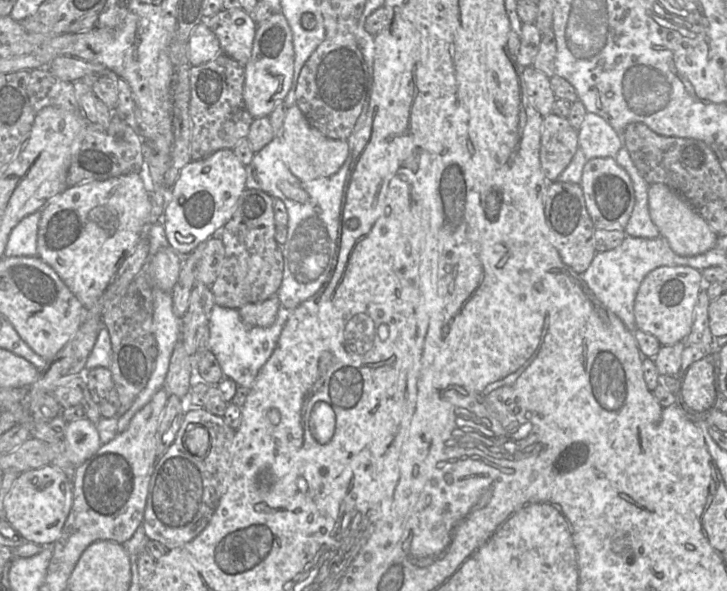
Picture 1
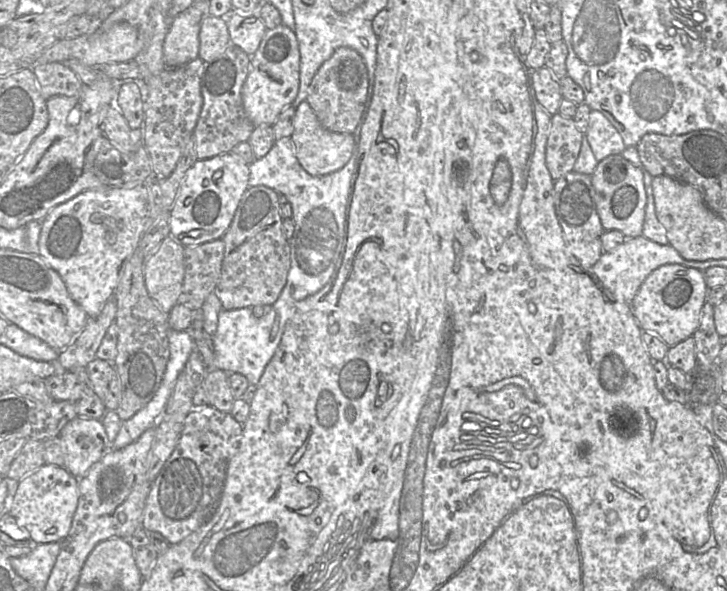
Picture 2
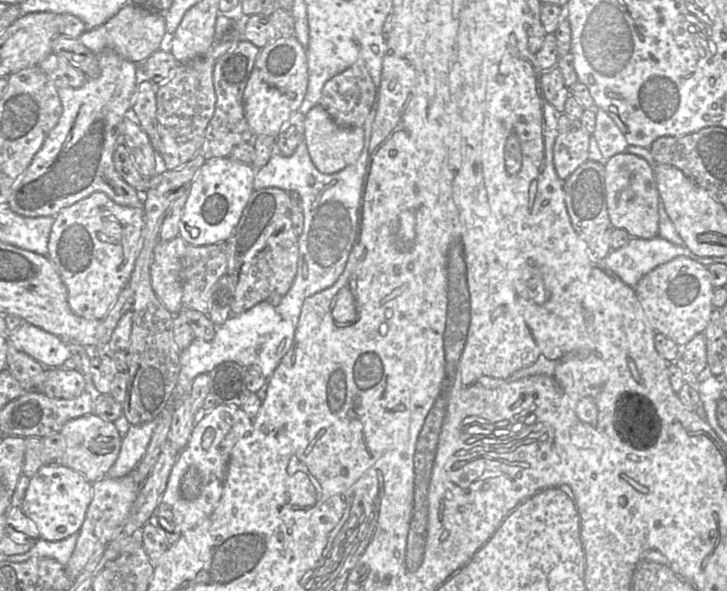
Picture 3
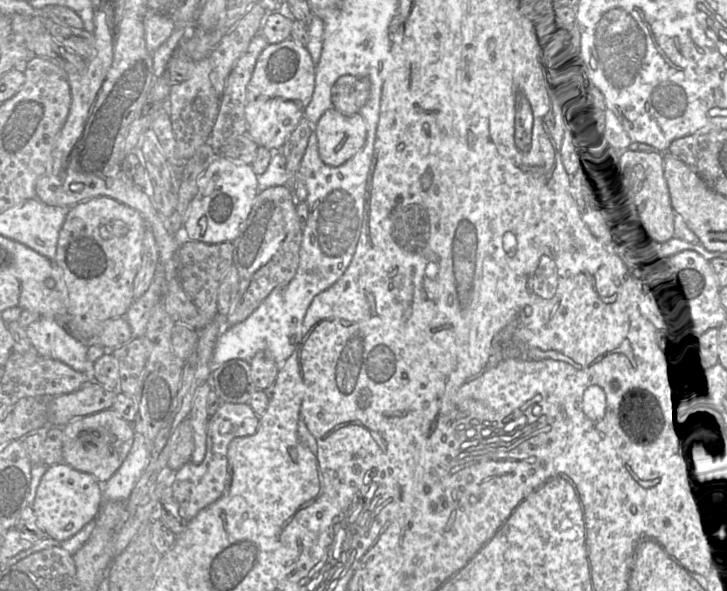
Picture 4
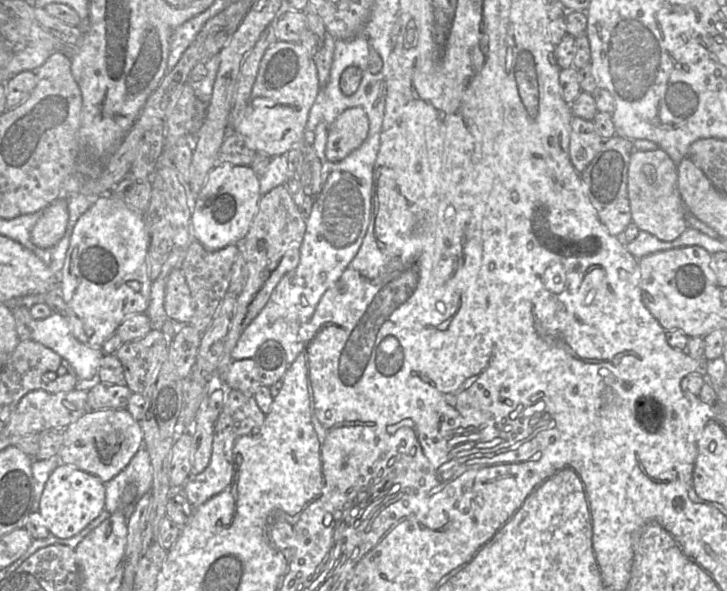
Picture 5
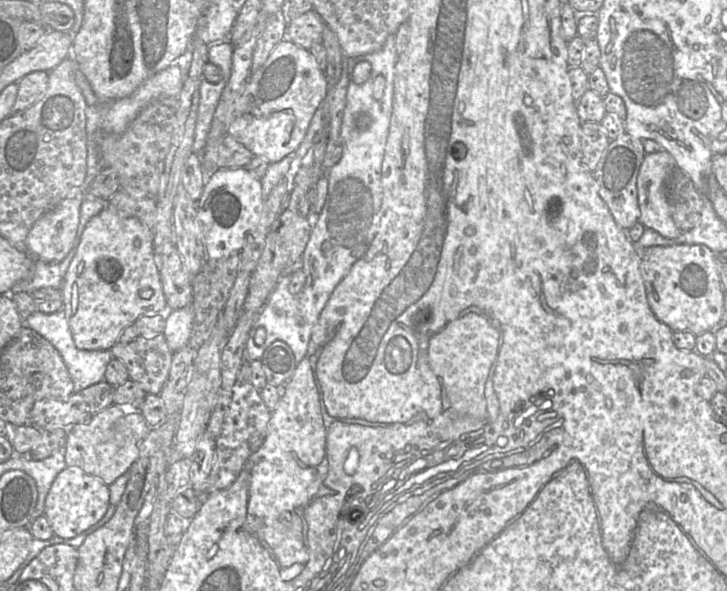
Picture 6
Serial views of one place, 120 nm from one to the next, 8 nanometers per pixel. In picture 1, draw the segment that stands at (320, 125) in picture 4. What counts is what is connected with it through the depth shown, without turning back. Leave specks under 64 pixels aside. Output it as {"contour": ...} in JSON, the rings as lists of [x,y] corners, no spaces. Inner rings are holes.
{"contour":[[[295,104],[286,110],[281,135],[287,143],[287,166],[302,181],[310,181],[335,174],[348,157],[347,140],[325,137],[312,127],[300,108]]]}

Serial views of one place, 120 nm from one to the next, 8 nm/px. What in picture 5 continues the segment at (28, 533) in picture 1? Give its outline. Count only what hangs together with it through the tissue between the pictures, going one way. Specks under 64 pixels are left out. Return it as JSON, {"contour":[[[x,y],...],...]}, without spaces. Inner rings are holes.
{"contour":[[[60,464],[50,474],[39,505],[39,513],[50,535],[68,539],[82,531],[104,510],[105,485],[96,476],[74,466]]]}

